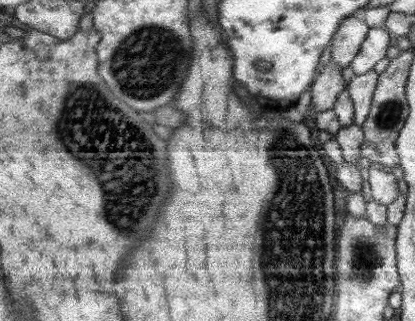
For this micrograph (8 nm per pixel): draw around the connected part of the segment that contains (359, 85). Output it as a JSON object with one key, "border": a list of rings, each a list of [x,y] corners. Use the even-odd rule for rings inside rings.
{"border":[[[373,70],[364,75],[355,75],[349,81],[346,91],[354,106],[354,125],[364,125],[377,83],[378,76]]]}

